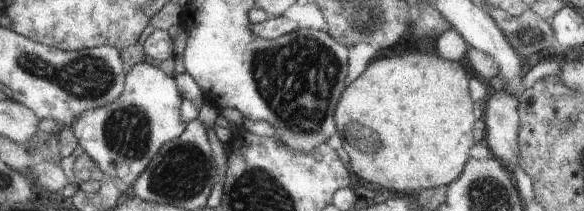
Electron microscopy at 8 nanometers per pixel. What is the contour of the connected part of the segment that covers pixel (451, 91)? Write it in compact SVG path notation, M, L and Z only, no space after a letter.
M422 52L388 55L372 60L366 70L345 88L338 100L338 134L350 158L350 169L358 179L414 195L416 190L448 186L462 175L471 159L476 116L475 103L468 94L468 74L460 63Z

